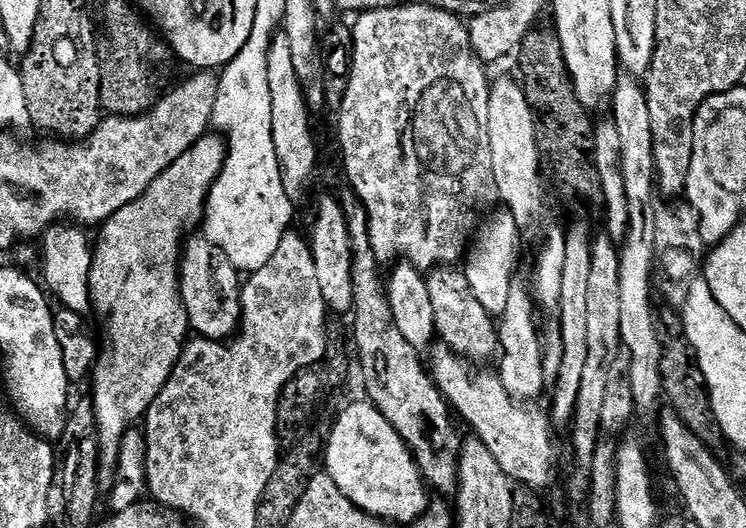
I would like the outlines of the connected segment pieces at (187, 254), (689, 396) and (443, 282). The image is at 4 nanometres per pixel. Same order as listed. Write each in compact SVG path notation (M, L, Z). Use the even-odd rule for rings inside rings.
M203 234L193 235L182 249L180 293L191 331L197 337L227 341L237 335L244 314L241 273Z
M664 306L656 312L656 333L658 346L662 350L662 390L667 407L682 418L686 427L694 433L704 445L713 450L725 447L726 441L722 426L718 426L712 399L706 386L706 378L698 370L694 370L692 347L684 335L684 319L673 309Z
M441 266L427 273L431 305L434 306L434 320L439 339L451 348L457 356L469 361L488 360L497 355L497 321L474 298L466 274L456 266Z

